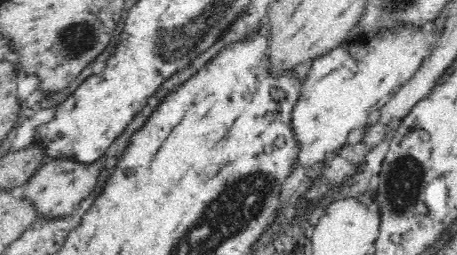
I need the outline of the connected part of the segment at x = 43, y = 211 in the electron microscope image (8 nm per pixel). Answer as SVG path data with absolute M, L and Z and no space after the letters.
M63 158L62 160L47 161L42 165L42 168L31 177L31 179L20 190L20 195L23 200L31 202L35 208L35 215L45 222L51 220L58 220L65 216L71 215L75 208L85 199L91 195L91 191L97 185L97 177L99 171L103 167L103 160L97 160L88 166L79 164L75 160Z

